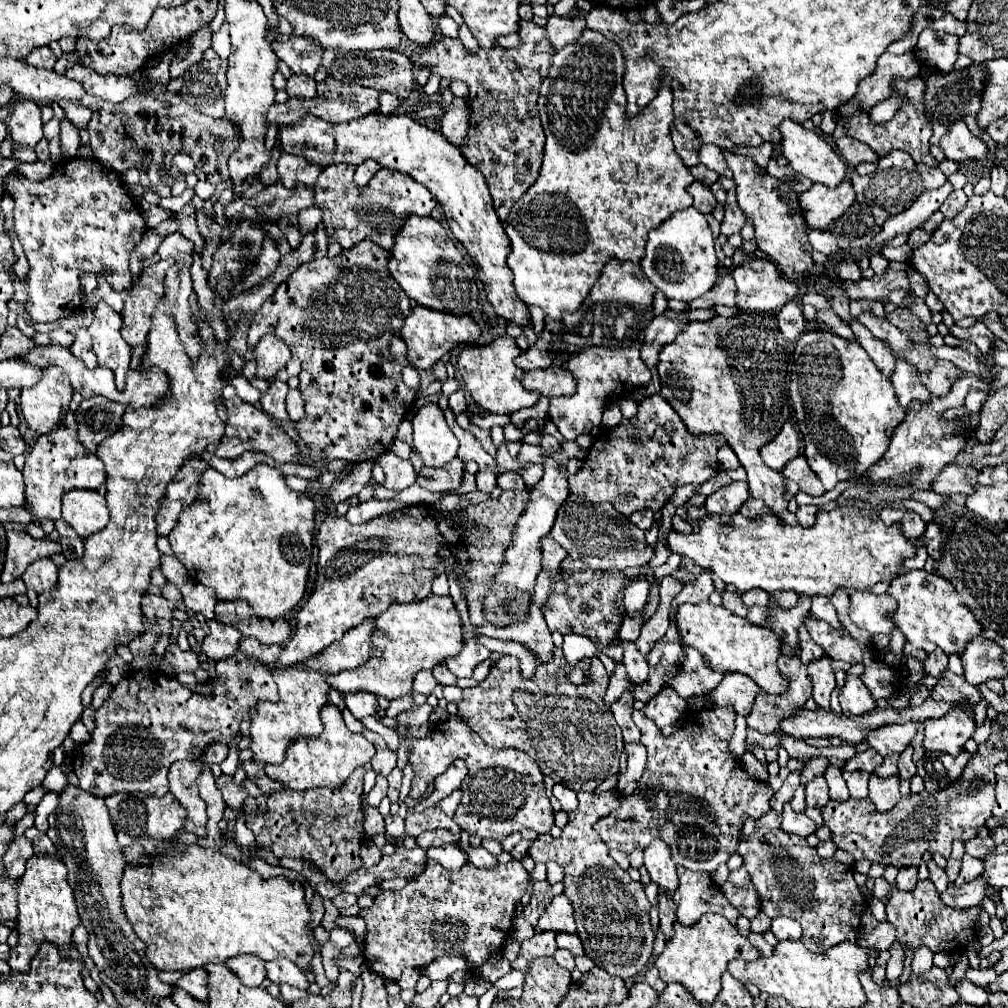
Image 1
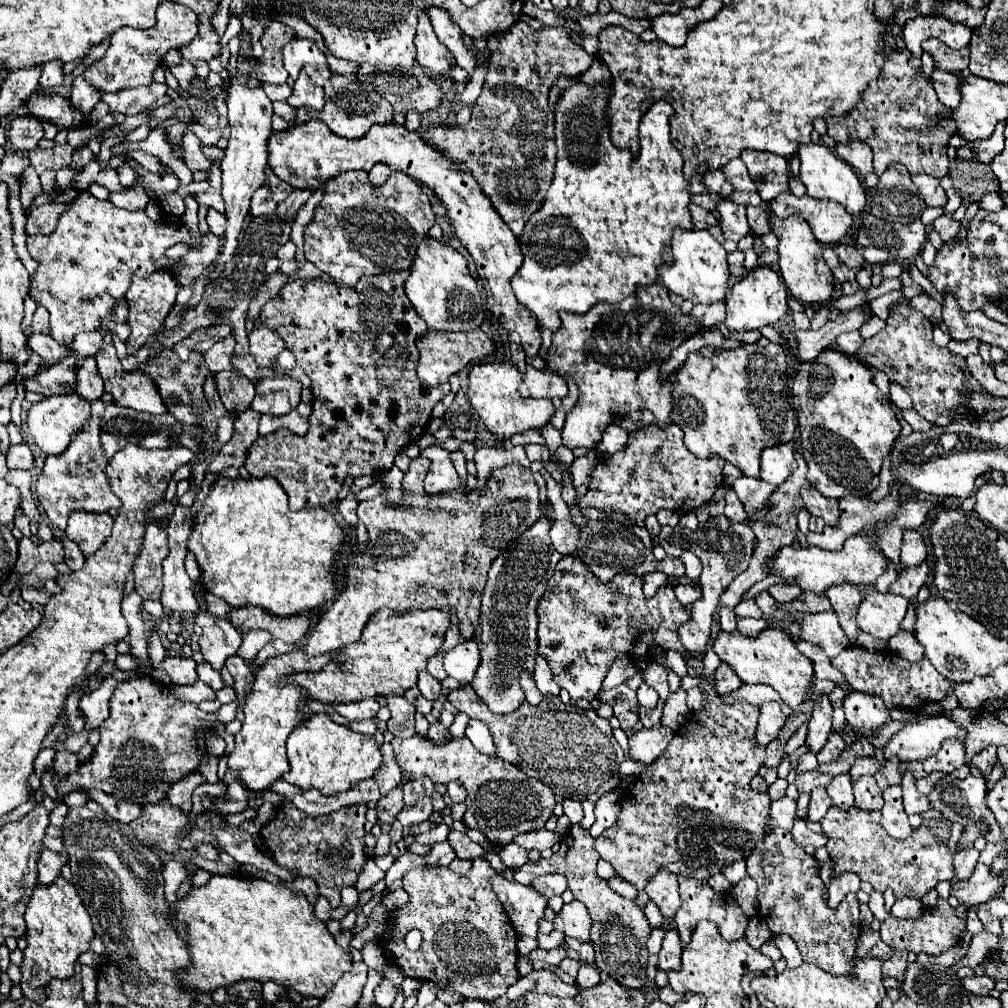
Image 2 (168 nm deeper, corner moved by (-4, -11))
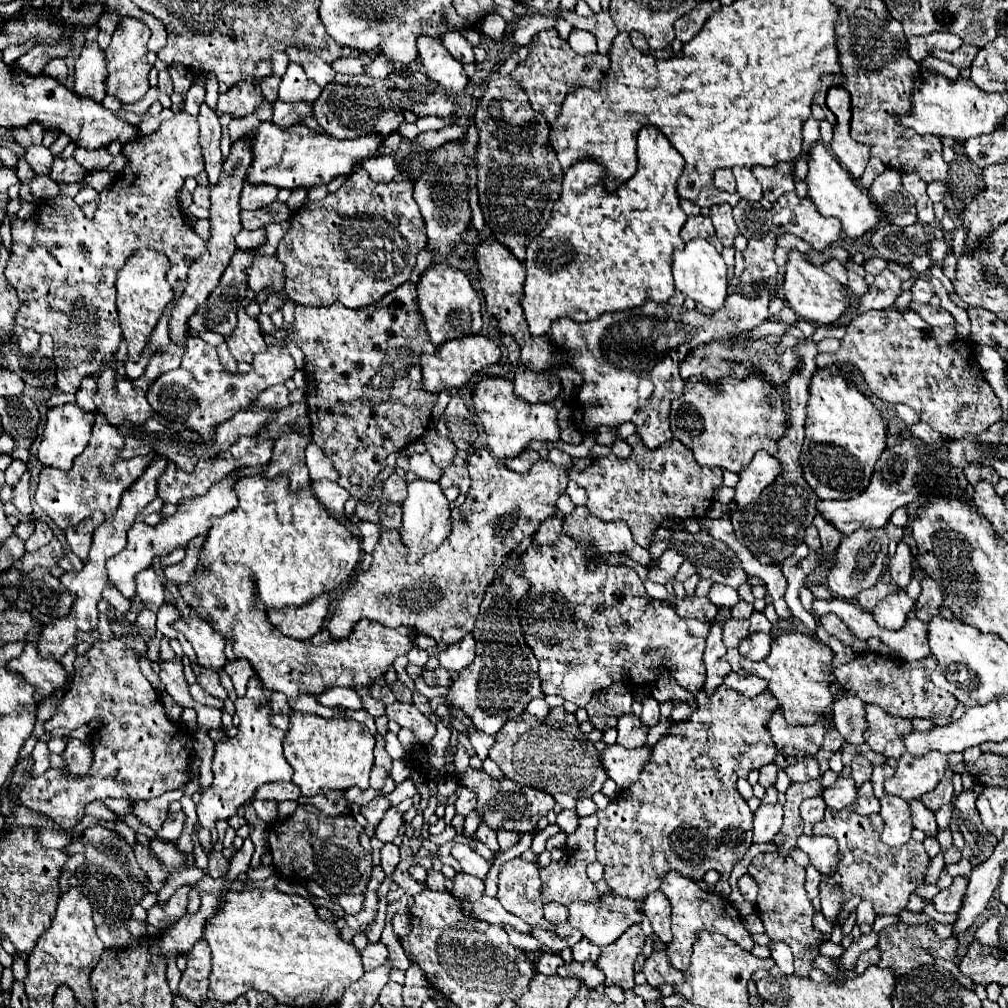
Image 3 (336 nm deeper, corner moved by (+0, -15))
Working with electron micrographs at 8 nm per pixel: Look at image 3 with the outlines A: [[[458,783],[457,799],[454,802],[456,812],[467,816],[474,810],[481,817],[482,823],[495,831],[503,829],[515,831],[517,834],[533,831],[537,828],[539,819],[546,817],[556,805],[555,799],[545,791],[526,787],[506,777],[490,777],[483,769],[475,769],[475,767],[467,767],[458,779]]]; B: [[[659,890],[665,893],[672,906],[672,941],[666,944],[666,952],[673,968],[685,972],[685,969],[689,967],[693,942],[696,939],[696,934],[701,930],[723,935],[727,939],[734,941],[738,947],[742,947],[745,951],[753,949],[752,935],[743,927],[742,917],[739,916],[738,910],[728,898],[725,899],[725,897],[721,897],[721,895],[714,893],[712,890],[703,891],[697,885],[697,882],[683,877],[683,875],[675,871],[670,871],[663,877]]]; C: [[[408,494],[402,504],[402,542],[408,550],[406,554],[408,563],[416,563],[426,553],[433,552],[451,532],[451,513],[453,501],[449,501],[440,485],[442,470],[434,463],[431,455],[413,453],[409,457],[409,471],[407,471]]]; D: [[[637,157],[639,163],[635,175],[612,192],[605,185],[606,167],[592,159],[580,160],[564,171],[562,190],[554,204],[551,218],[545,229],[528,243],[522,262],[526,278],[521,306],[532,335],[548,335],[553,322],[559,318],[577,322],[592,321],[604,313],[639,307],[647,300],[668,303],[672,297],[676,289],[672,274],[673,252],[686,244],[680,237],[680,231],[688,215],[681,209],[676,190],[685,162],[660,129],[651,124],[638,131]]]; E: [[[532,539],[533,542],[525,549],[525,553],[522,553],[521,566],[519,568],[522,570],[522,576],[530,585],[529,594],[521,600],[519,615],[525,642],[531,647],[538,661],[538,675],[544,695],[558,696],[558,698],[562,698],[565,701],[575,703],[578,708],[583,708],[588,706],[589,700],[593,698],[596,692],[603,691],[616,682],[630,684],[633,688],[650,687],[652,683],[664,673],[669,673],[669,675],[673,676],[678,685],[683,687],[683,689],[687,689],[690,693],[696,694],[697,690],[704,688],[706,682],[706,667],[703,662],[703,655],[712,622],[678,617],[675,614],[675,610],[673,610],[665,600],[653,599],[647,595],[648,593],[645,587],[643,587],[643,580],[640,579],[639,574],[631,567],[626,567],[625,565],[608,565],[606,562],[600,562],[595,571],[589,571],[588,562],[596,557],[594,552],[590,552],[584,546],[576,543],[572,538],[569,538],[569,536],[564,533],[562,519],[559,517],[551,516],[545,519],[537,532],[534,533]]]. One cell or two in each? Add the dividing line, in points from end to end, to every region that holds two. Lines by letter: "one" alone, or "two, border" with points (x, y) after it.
A: two, border (459, 785), (465, 786), (476, 796), (474, 810)
B: one
C: two, border (438, 481), (415, 478), (408, 482)
D: one
E: one

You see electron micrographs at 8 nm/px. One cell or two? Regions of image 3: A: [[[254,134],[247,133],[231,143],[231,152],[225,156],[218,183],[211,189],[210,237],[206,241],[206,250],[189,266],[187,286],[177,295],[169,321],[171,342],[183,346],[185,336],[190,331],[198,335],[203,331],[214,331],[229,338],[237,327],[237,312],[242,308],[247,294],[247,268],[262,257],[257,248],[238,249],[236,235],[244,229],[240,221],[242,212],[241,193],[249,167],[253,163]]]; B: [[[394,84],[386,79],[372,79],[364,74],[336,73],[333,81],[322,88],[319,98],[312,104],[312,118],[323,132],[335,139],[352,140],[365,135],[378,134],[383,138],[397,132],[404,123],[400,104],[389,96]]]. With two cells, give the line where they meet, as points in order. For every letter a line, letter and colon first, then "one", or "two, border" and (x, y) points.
A: two, border (237, 247), (218, 278), (216, 287), (188, 317), (187, 328), (189, 330)
B: one

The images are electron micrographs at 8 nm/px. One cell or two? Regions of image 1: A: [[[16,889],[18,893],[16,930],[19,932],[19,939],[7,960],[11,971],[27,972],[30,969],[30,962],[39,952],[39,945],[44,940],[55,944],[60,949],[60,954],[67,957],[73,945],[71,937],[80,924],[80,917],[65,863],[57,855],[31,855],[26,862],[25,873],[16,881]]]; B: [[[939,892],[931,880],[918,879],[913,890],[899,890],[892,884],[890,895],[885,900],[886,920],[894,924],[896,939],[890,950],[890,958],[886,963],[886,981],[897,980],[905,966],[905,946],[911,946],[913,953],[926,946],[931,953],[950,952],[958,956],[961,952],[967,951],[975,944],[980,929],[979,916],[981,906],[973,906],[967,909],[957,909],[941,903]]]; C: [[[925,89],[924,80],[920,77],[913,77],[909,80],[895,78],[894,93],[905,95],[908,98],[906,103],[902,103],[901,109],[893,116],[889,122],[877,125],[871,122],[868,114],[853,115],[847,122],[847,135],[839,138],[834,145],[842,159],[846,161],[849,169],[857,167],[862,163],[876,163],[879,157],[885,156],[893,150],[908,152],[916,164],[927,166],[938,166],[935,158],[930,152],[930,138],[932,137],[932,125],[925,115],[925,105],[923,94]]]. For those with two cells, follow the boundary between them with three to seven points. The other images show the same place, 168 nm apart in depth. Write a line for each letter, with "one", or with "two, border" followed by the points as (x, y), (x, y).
A: one
B: one
C: two, border (847, 135), (863, 141), (880, 156)

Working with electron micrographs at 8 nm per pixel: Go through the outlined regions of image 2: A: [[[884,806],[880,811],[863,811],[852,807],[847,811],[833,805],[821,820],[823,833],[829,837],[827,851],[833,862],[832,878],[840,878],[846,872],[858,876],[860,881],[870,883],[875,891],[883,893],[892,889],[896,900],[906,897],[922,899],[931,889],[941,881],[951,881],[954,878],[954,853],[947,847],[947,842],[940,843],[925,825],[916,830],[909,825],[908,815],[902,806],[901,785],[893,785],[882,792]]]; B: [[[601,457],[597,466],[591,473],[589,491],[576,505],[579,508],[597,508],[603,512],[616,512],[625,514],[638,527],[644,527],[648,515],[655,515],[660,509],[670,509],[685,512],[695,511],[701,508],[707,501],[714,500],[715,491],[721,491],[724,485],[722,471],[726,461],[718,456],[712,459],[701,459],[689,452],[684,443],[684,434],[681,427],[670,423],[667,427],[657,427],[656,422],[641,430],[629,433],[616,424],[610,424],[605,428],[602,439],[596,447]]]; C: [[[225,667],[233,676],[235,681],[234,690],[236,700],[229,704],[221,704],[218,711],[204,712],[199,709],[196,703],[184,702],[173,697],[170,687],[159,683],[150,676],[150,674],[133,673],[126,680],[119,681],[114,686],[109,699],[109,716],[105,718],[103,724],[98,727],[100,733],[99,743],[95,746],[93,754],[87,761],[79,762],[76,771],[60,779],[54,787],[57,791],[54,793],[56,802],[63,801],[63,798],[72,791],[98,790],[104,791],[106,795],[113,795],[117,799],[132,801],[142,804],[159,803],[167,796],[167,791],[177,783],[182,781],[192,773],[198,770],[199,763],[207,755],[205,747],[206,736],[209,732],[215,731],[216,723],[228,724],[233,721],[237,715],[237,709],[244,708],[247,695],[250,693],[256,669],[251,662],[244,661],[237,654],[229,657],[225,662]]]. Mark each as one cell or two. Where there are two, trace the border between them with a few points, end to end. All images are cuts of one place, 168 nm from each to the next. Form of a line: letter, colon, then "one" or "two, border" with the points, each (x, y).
A: two, border (880, 811), (880, 826), (890, 836), (904, 839), (914, 830)
B: two, border (628, 434), (624, 447), (617, 452), (601, 455)
C: one

